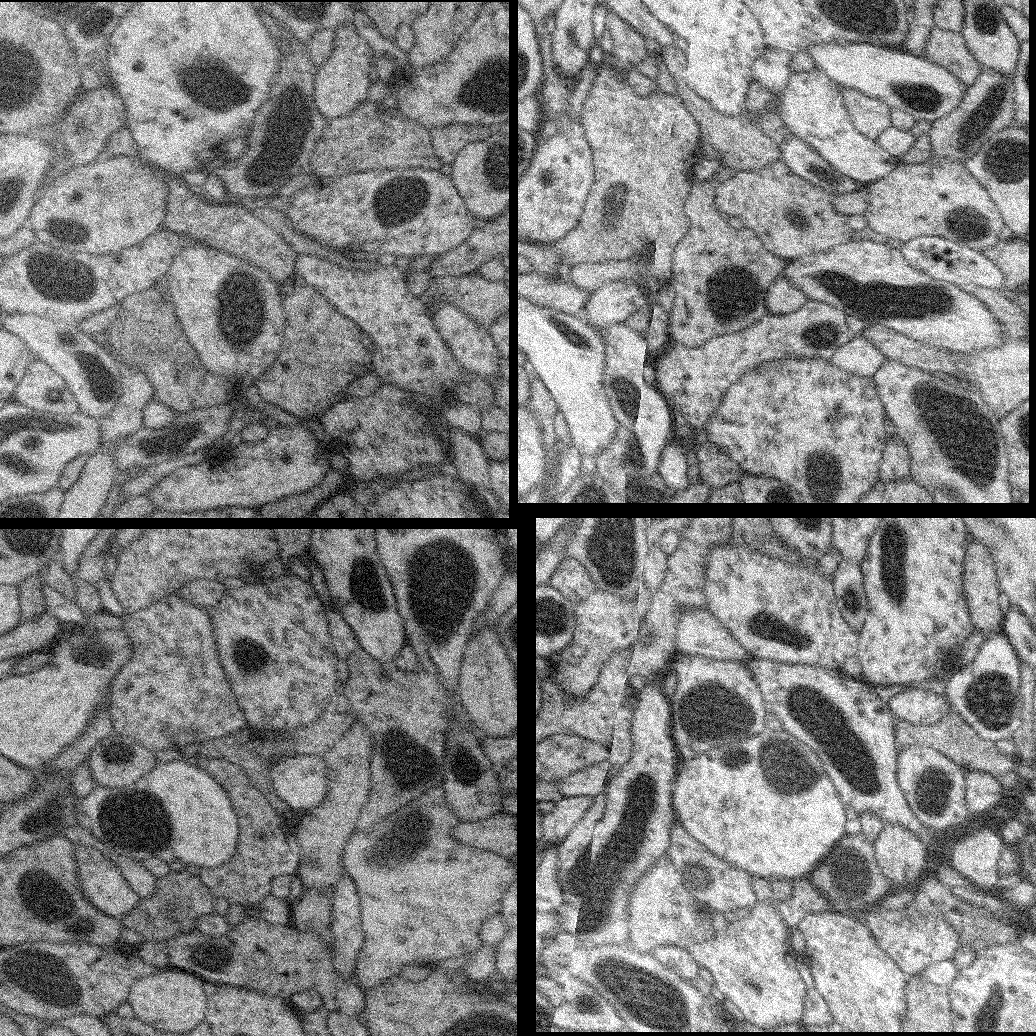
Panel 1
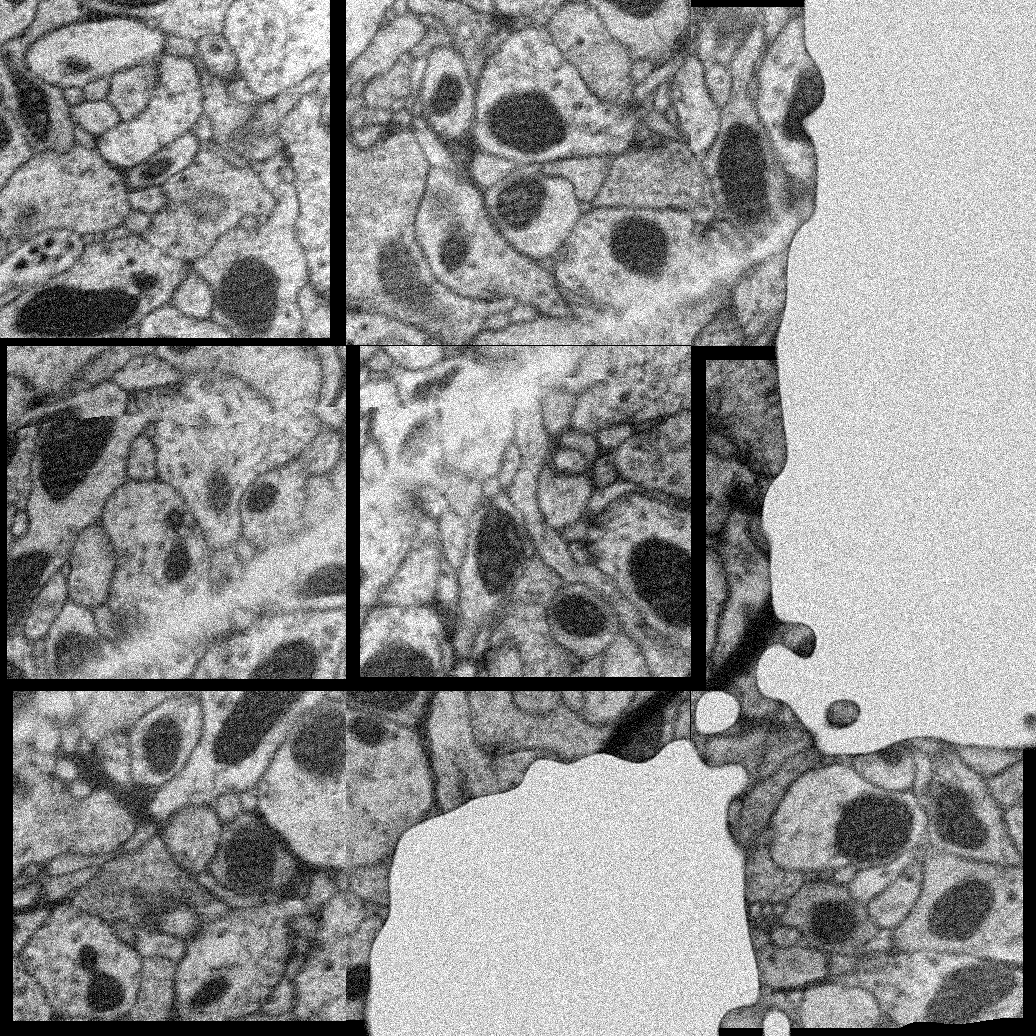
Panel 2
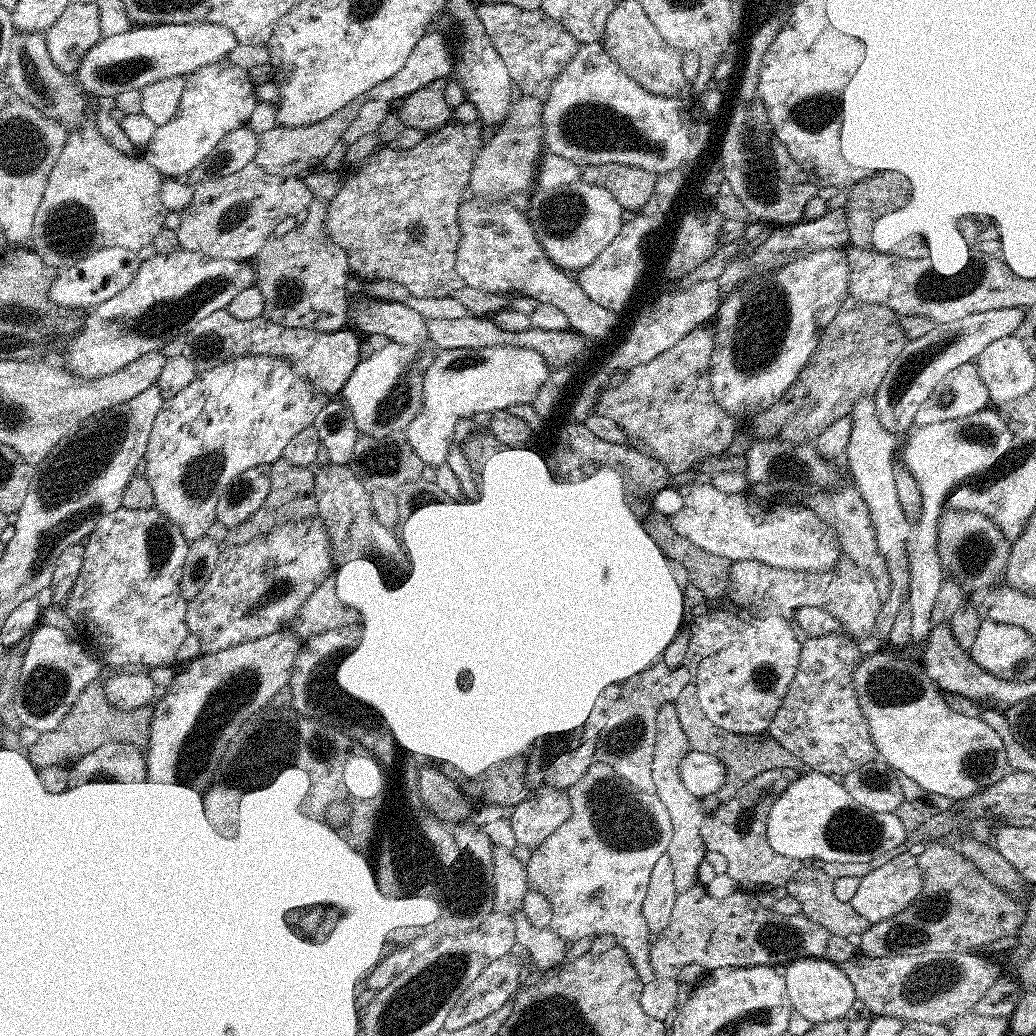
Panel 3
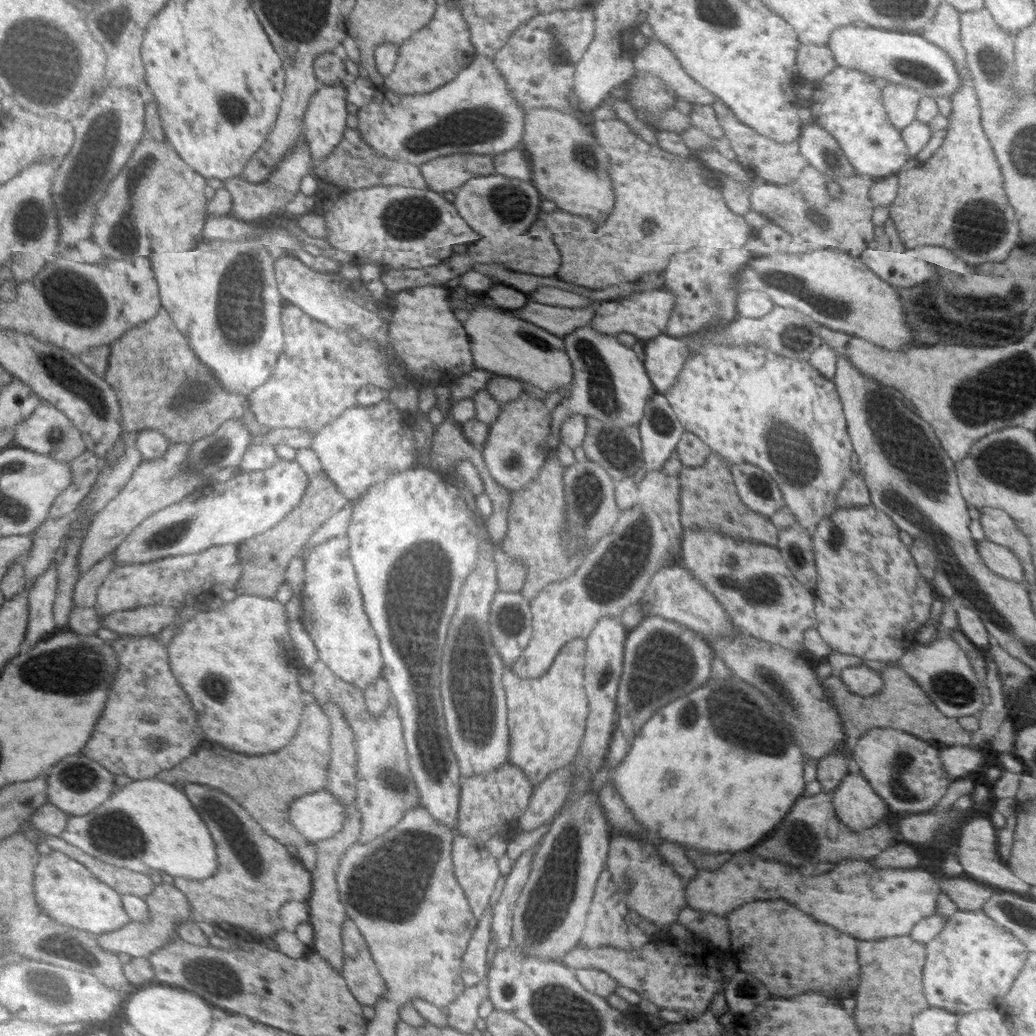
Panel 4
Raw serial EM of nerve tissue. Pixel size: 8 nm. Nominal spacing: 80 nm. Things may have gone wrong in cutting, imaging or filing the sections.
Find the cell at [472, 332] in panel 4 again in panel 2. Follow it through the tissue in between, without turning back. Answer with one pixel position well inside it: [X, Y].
[478, 404]

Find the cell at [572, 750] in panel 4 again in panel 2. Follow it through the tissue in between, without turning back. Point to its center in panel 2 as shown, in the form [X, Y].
[502, 728]

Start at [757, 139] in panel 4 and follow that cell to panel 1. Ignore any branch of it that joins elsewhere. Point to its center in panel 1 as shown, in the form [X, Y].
[743, 146]

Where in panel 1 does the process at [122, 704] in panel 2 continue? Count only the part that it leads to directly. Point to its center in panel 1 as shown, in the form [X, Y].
[951, 737]

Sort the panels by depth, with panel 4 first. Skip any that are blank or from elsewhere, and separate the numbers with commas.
4, 3, 1, 2

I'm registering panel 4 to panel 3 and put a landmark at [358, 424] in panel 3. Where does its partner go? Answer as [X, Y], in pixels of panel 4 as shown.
[643, 426]

